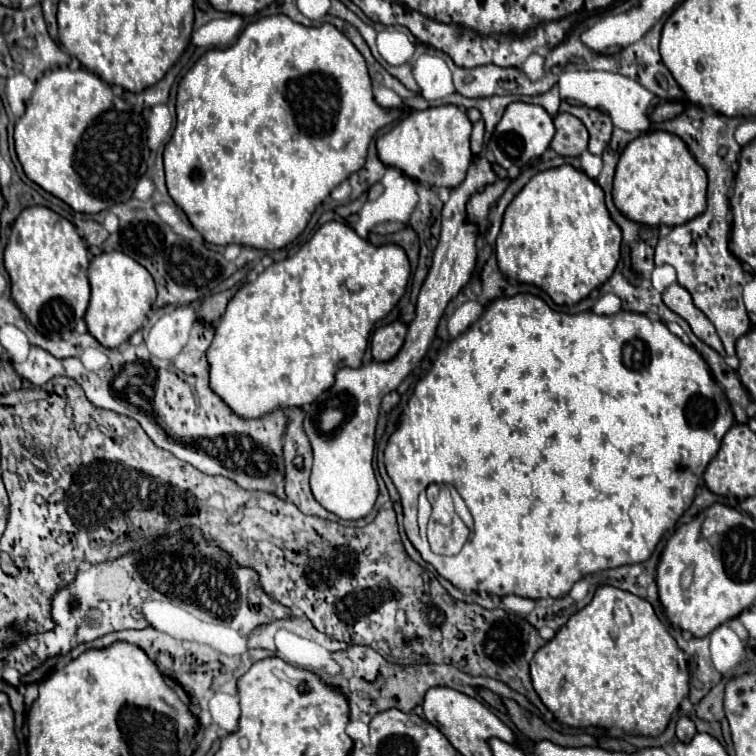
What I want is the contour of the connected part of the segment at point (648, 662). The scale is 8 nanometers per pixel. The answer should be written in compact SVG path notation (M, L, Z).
M602 585L596 589L592 601L582 607L578 613L574 613L568 623L554 635L552 641L548 641L544 647L540 647L532 659L532 665L530 665L530 675L532 675L532 685L538 693L538 697L542 699L542 703L554 713L554 717L558 717L564 725L570 725L570 727L602 727L602 729L608 729L608 727L618 727L622 731L628 731L628 733L640 733L640 735L650 735L650 737L656 737L656 735L662 735L666 725L670 723L674 711L680 707L680 701L684 697L688 697L688 665L686 665L686 657L684 657L684 651L676 645L676 641L672 639L672 635L666 631L664 623L656 617L652 605L646 601L646 599L640 599L628 591L622 591L618 587L612 587L612 585Z

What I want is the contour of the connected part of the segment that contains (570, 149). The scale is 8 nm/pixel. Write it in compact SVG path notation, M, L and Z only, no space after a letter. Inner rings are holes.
M558 113L554 117L554 125L556 125L556 135L554 135L550 147L558 155L572 157L572 155L580 155L586 149L588 131L584 129L580 119L576 119L570 113Z

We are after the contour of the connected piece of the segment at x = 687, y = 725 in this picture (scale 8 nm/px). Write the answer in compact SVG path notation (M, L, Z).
M680 717L678 725L676 725L676 739L688 743L694 735L696 735L696 727L694 727L692 719L690 717Z

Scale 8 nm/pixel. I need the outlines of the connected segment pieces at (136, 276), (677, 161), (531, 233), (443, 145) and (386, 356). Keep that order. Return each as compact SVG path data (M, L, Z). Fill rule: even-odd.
M120 251L96 255L88 267L88 279L92 287L92 299L84 317L88 331L104 347L118 347L120 343L128 341L132 333L142 329L146 315L156 299L154 279L140 263Z
M648 131L628 143L614 175L614 203L632 221L676 227L706 209L708 175L688 151L686 143L668 131Z
M562 165L536 173L506 207L496 257L506 277L540 287L556 305L574 305L614 273L620 243L620 227L606 209L600 185L584 171Z
M454 105L414 111L402 121L398 121L382 137L378 137L378 159L384 165L392 165L402 173L408 173L408 177L422 185L454 189L464 181L466 171L472 163L470 131L472 123L468 121L466 113Z
M392 321L388 325L382 325L374 331L372 335L372 357L374 361L390 361L398 349L404 343L404 335L406 335L408 325L402 321Z

